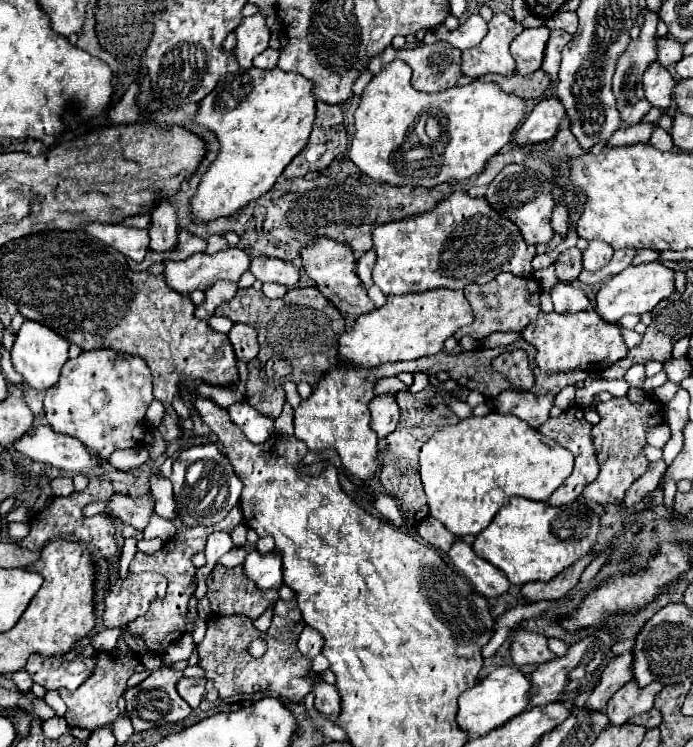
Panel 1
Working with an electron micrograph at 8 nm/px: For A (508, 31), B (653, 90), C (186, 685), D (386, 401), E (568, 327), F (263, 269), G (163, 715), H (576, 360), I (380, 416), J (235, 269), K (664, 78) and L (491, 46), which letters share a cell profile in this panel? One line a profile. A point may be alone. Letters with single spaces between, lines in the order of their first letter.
A L
B K
C
D I
E H
F
G
J

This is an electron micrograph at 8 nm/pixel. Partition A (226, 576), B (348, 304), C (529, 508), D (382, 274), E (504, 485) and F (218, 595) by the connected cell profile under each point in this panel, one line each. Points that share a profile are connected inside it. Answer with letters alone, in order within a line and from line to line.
A F
B
C
D
E

